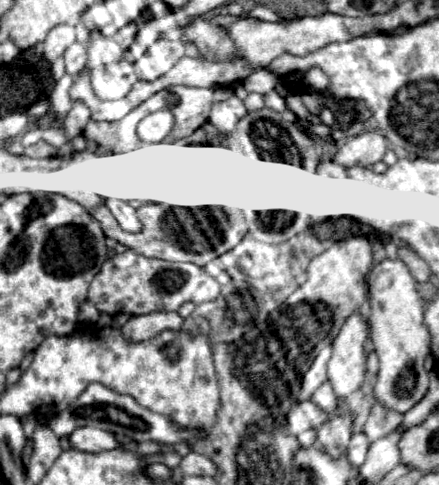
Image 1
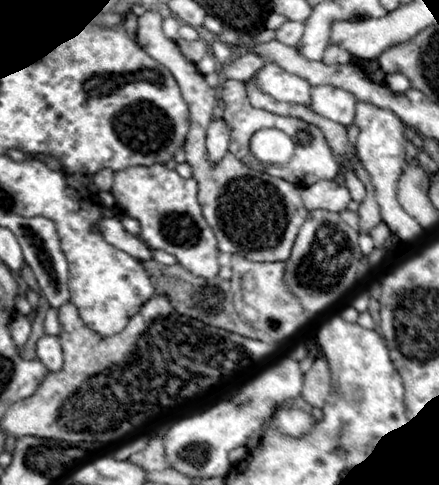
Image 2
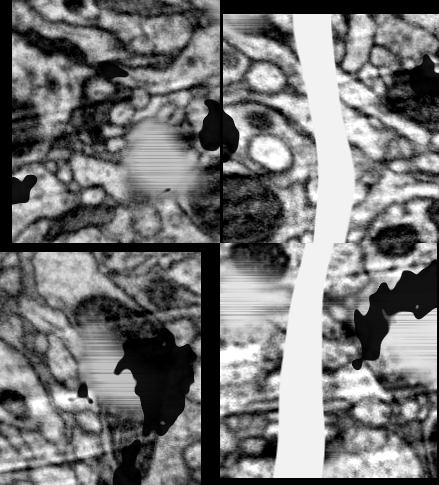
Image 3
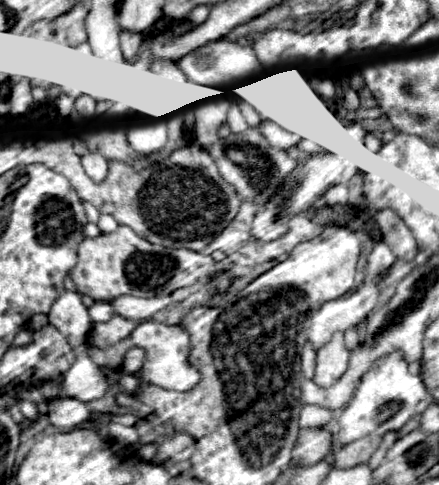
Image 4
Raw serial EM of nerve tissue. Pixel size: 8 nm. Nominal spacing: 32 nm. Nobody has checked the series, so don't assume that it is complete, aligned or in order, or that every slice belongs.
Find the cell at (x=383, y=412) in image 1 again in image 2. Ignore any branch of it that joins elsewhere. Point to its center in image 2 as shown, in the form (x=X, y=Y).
(x=153, y=459)

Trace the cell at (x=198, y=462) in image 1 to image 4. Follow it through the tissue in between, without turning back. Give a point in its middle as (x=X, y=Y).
(x=181, y=446)

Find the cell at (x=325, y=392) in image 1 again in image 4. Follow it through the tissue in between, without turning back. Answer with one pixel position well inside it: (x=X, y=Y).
(x=309, y=358)

